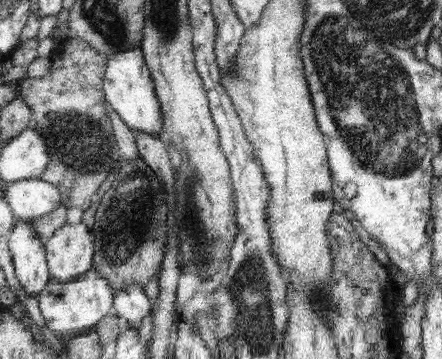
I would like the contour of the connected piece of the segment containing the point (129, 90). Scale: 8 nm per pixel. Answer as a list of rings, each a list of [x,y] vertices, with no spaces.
[[[140,45],[109,56],[102,88],[106,94],[106,104],[111,106],[113,112],[119,114],[119,118],[127,127],[153,136],[162,133],[162,107],[159,104],[157,92],[154,90],[153,77],[150,75],[150,68],[147,67]]]

